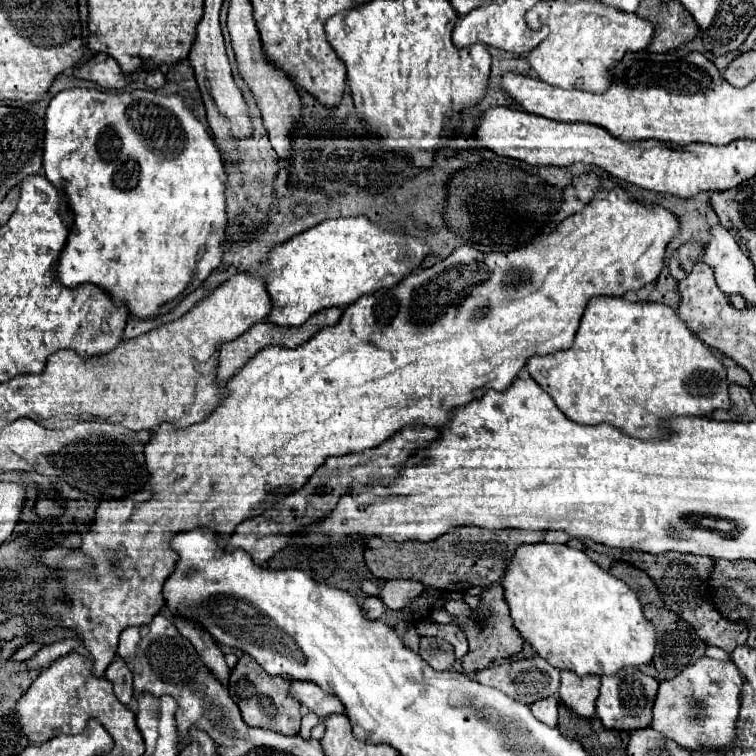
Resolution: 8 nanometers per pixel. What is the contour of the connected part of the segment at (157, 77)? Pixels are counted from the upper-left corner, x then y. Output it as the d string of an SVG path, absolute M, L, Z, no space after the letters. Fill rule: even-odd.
M151 69L151 71L147 71L147 77L145 77L145 85L147 85L147 87L151 87L151 89L159 89L163 83L165 83L165 75L163 75L159 69Z

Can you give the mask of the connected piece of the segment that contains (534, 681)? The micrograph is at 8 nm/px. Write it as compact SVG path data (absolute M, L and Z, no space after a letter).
M531 657L531 659L521 659L521 661L511 661L511 663L503 663L503 665L489 665L485 669L479 669L475 673L475 679L483 685L491 685L497 687L501 691L505 691L505 695L509 695L511 699L531 705L543 697L551 697L557 695L559 689L559 669L551 667L545 659L541 657Z

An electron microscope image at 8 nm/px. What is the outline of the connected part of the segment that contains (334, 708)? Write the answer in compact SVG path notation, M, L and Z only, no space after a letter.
M291 681L289 695L293 699L297 699L301 705L305 705L309 711L313 711L321 719L325 719L325 717L329 717L333 713L343 713L343 705L339 703L339 699L335 695L325 693L315 683Z

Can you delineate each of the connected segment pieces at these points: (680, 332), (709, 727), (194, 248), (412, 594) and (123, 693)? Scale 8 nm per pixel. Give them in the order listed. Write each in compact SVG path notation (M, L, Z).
M595 297L583 317L581 317L581 327L575 335L575 343L571 349L565 349L565 351L555 351L555 353L549 353L549 355L537 355L537 357L531 357L529 363L527 363L527 369L531 373L531 377L539 383L539 387L543 391L547 391L555 405L575 423L581 423L581 425L599 425L599 423L611 423L615 427L619 427L621 431L627 431L629 435L635 435L639 439L661 439L669 433L669 429L665 427L667 419L671 417L681 417L681 415L693 415L693 417L707 417L711 415L715 409L727 409L731 407L731 401L729 401L729 395L727 395L727 387L729 387L729 379L727 379L727 371L725 367L717 361L717 357L713 355L713 351L679 319L677 311L671 309L669 305L663 305L663 303L653 303L653 301L627 301L623 297Z
M699 657L677 677L659 685L651 727L663 737L685 747L687 751L725 753L735 741L737 717L741 707L741 689L743 677L731 659L717 661L711 657Z
M73 87L57 93L45 115L45 147L43 147L43 173L47 179L65 195L69 209L73 211L73 225L67 245L59 257L57 275L59 281L67 287L77 287L81 283L95 283L97 287L111 293L113 301L117 305L127 305L129 313L137 319L149 319L159 315L159 307L171 299L175 299L181 291L187 289L191 283L193 273L199 269L197 261L201 263L201 269L205 273L213 271L221 263L221 241L225 239L225 167L223 159L219 155L219 149L215 147L213 137L205 129L205 125L189 111L185 105L185 99L177 93L171 95L157 95L153 91L99 91L99 89L85 89L85 87Z
M395 579L385 583L381 589L381 599L389 609L401 609L419 596L425 587L417 581Z
M117 655L115 661L107 667L107 673L105 677L113 683L113 689L115 689L115 695L121 703L129 705L131 699L133 699L133 675L131 671L127 669L125 661Z

